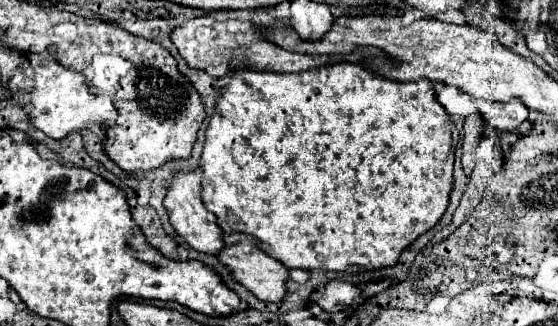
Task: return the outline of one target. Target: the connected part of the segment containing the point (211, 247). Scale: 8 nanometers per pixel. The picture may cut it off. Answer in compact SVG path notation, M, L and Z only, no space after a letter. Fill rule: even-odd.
M202 170L194 172L178 172L172 180L172 186L164 198L164 206L170 212L170 224L172 228L198 252L218 254L220 248L224 248L224 232L216 224L216 216L204 208L202 202Z

